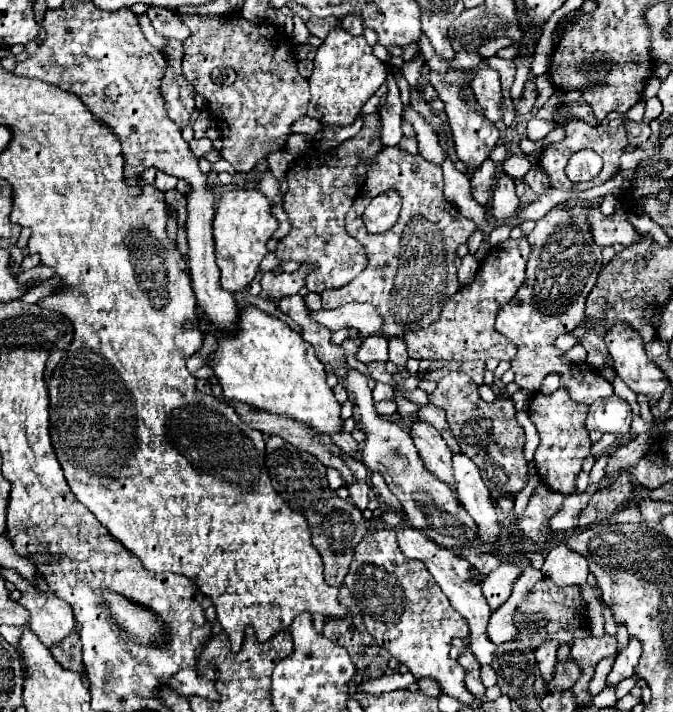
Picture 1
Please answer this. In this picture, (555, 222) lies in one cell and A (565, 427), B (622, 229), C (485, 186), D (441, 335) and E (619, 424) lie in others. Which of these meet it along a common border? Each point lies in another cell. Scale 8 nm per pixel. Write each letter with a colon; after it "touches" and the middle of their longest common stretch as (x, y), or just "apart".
A: touches (572, 398)
B: touches (590, 234)
C: apart
D: touches (511, 299)
E: touches (601, 398)

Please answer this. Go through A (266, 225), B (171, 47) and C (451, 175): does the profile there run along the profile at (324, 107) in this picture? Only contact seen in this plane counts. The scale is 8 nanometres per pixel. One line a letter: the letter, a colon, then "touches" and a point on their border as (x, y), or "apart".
A: apart
B: apart
C: apart

